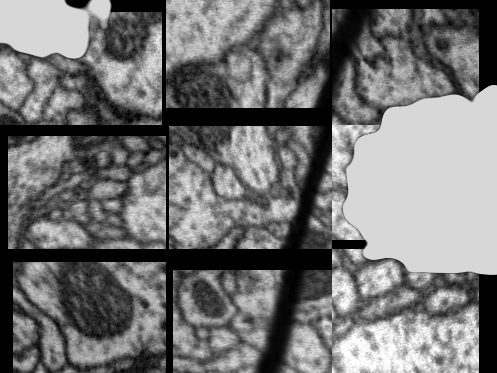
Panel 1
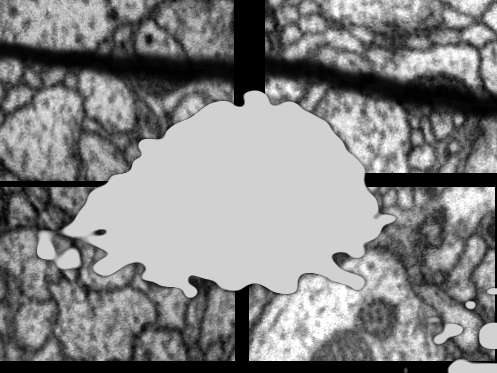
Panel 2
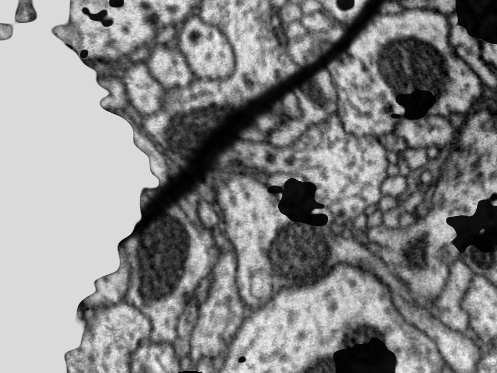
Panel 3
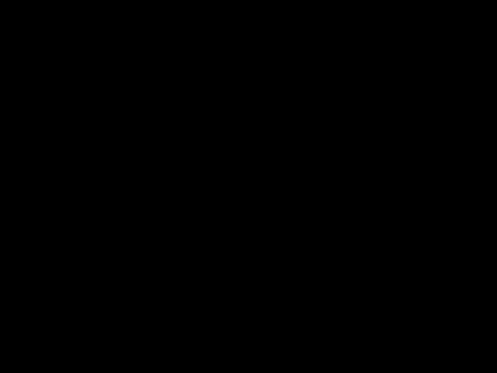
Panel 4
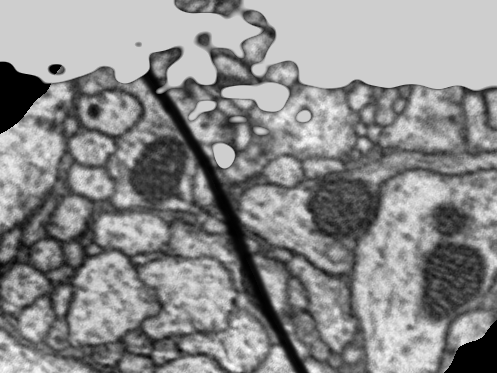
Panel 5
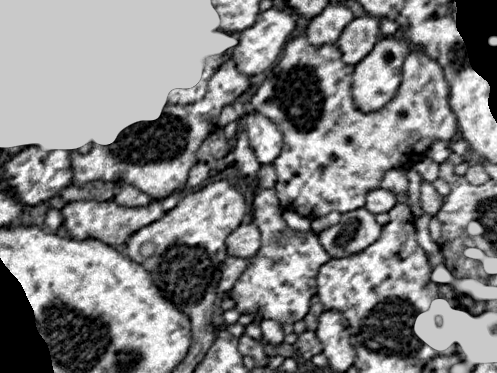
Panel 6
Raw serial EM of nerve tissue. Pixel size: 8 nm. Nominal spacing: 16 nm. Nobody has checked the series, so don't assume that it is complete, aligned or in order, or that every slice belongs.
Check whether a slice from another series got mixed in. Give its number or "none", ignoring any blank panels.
none

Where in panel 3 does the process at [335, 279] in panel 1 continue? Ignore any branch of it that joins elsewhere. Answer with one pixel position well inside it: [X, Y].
[144, 91]

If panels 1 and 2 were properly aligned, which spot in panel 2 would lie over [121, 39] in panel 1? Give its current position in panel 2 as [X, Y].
[381, 317]

